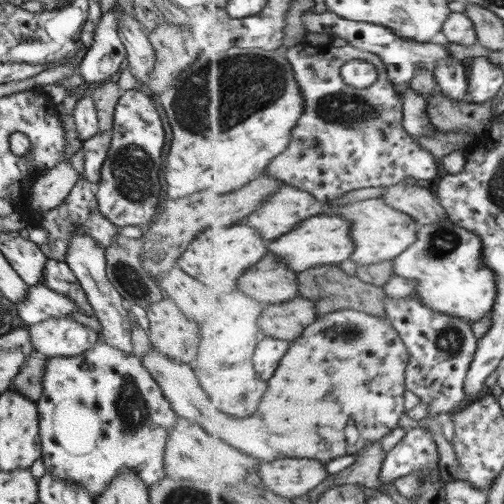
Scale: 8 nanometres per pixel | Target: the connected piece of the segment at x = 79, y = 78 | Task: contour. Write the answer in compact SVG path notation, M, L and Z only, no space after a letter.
M117 7L101 15L94 29L93 42L77 65L76 82L93 85L110 80L124 61L123 44L116 34Z

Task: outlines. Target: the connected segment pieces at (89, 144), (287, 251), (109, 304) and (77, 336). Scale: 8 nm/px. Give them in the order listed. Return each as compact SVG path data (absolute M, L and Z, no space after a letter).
M99 131L81 143L83 176L92 184L93 189L99 182L99 171L109 148L109 140L111 140L111 131Z
M323 212L305 220L297 230L271 242L269 252L279 256L281 262L295 272L305 272L309 268L339 266L345 260L351 259L356 248L351 236L351 226L347 218Z
M72 232L68 239L65 255L62 262L71 270L73 277L77 278L80 288L83 290L87 303L93 310L94 317L99 322L99 334L101 340L113 348L121 349L126 353L131 353L131 324L125 305L120 295L111 286L107 280L105 268L106 261L104 258L104 248L100 246L91 236L85 232Z
M49 317L29 325L30 342L35 351L47 357L71 357L95 345L99 334L73 319Z

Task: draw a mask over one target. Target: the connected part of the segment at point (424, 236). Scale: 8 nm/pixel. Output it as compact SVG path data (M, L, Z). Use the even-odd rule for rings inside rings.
M439 222L435 225L419 226L418 240L406 252L393 261L395 275L414 278L418 284L414 288L415 296L425 307L453 316L453 318L475 324L483 320L493 307L496 307L497 276L488 265L484 264L484 245L481 238L470 230L457 227L454 223Z

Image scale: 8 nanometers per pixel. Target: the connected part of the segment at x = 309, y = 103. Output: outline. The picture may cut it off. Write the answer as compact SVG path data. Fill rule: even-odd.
M300 42L293 46L290 50L285 52L286 57L289 59L289 62L294 67L294 72L300 82L301 92L303 92L303 96L305 96L305 111L303 111L303 116L297 121L297 126L293 129L293 140L289 143L288 150L283 151L277 159L273 159L273 162L267 168L267 174L273 176L277 179L283 180L285 183L289 183L290 185L296 186L301 190L310 192L317 198L317 200L323 201L324 203L328 203L331 200L335 200L335 198L341 198L343 194L347 194L347 192L353 192L353 190L361 190L361 188L371 188L371 186L391 186L393 184L399 184L405 180L405 178L413 177L415 180L428 180L432 181L436 179L437 174L439 172L439 162L438 158L435 158L431 152L423 149L415 140L415 137L411 136L405 127L403 126L404 122L404 102L403 98L398 94L398 87L393 84L391 80L389 80L389 72L387 70L387 64L379 58L376 54L372 52L365 52L361 49L357 49L353 47L353 45L349 42L346 44L331 44L331 42L327 44L319 44L313 45L307 42ZM351 60L365 60L365 62L371 62L371 64L375 64L377 66L377 72L379 72L379 78L376 84L373 84L371 87L367 88L357 88L347 84L345 80L343 80L343 66L347 64L347 62L351 62Z

